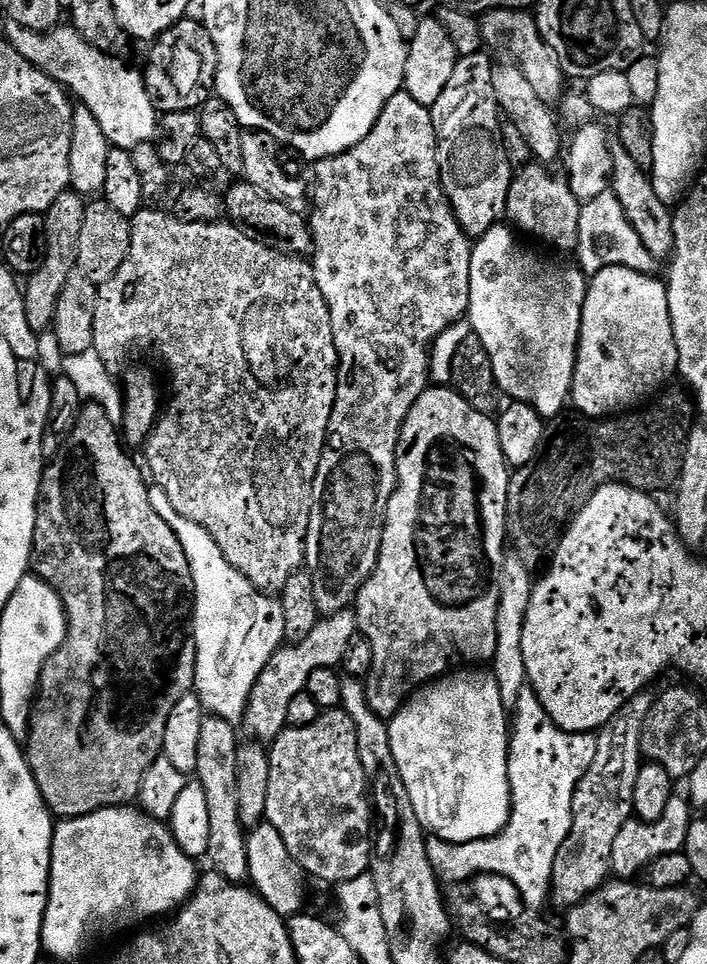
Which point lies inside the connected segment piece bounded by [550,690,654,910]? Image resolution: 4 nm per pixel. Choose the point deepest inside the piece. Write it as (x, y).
(603, 800)

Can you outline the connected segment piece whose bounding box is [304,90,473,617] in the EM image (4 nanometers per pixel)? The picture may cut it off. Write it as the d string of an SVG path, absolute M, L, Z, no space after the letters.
M401 90L398 94L394 94L394 98L390 98L390 102L386 102L386 106L382 110L382 114L378 118L378 122L374 122L374 126L370 130L370 134L366 134L366 138L362 138L362 142L358 142L350 150L346 150L337 156L328 156L325 160L315 161L314 168L316 168L316 193L312 196L312 216L310 212L310 223L312 226L312 246L314 251L310 256L310 263L314 270L314 278L318 282L318 290L322 290L322 298L326 298L326 306L330 310L330 326L334 330L334 342L336 349L340 355L340 367L338 369L338 379L336 382L336 401L334 402L334 410L330 418L330 426L328 427L328 440L324 443L324 453L320 459L318 466L318 474L314 478L314 502L310 510L310 526L308 533L304 539L304 562L306 571L310 574L310 578L314 582L314 602L318 602L318 610L321 617L333 616L339 612L347 612L355 605L356 595L362 590L362 586L370 578L370 574L374 570L374 566L378 562L378 554L382 546L382 534L384 533L384 515L388 509L390 498L396 489L396 447L400 441L400 431L406 422L406 418L410 414L410 410L414 406L414 402L418 402L418 398L422 393L430 387L430 373L432 370L432 346L434 341L439 338L447 328L452 327L453 324L461 323L467 317L468 303L470 302L470 258L472 257L473 241L462 230L462 226L458 222L458 218L454 214L454 210L448 201L448 195L444 193L444 187L440 181L440 167L438 166L438 150L436 149L436 125L437 121L432 120L434 114L432 108L422 106L422 102L414 102L414 98L410 98L410 94Z

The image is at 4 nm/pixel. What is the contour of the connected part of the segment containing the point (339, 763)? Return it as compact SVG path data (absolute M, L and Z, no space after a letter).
M343 710L325 711L310 726L287 727L271 741L270 790L266 793L264 820L282 834L286 850L309 877L329 880L332 886L358 878L369 871L372 862L374 813L368 793L368 780L364 777L362 762L358 758L358 734L350 714Z

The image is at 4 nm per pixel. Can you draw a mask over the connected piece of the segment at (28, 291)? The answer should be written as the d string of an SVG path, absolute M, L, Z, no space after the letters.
M69 190L62 193L58 202L54 202L54 206L50 206L44 216L48 231L46 258L40 269L27 277L22 288L26 306L26 322L30 322L30 330L34 333L43 334L51 329L54 322L54 310L58 310L58 298L62 294L62 286L66 286L70 274L77 271L78 238L82 234L85 207L85 197Z

